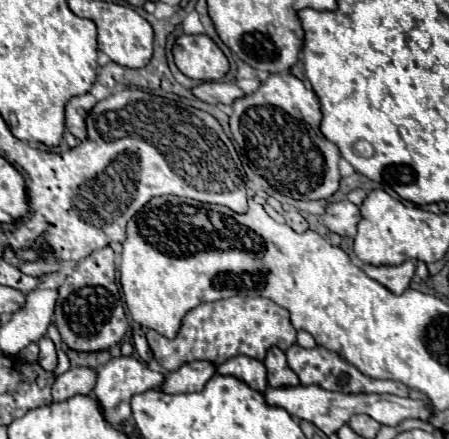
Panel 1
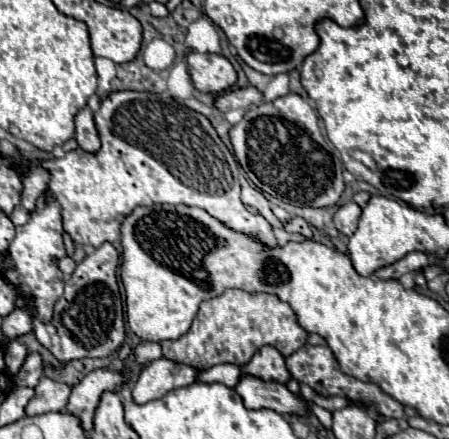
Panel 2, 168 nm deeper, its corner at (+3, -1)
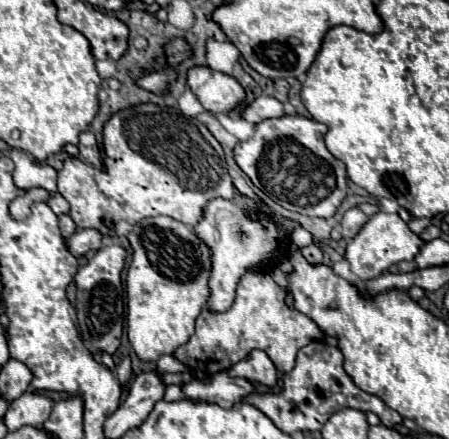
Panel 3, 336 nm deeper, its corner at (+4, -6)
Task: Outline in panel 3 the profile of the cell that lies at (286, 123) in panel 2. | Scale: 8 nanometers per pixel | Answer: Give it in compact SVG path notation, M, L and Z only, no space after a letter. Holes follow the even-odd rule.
M281 116L281 118L269 118L259 124L255 124L255 134L247 142L239 142L233 152L235 152L235 162L239 168L251 178L251 182L273 202L279 206L299 212L305 216L321 216L321 218L331 218L337 208L341 206L345 194L347 194L347 174L345 166L341 160L337 160L325 146L323 136L327 132L327 126L305 116Z

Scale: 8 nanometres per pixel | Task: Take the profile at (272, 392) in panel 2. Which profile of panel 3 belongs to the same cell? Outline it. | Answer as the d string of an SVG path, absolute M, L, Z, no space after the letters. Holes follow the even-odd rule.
M217 372L209 384L193 378L189 384L183 384L183 392L191 400L215 402L223 408L231 408L237 402L245 402L247 394L253 394L255 388L245 378L231 378L227 372Z

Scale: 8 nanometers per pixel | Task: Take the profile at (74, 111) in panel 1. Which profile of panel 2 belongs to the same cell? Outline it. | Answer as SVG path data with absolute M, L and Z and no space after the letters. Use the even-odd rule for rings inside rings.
M84 107L78 115L76 115L76 137L78 145L84 149L84 151L90 151L90 153L96 153L100 149L100 137L98 137L98 131L96 131L96 125L94 125L94 119L92 119L92 111L88 107Z

